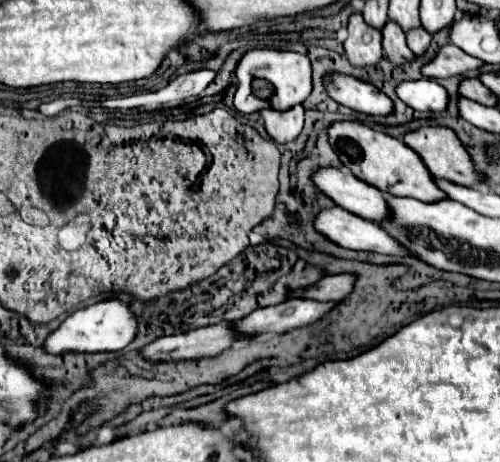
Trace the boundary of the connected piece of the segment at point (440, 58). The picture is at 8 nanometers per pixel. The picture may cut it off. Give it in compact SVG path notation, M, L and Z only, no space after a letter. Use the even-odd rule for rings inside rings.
M446 44L440 48L438 56L422 68L422 74L426 78L450 78L450 76L464 76L464 72L480 70L484 62L480 58L474 58L460 50L454 44Z

